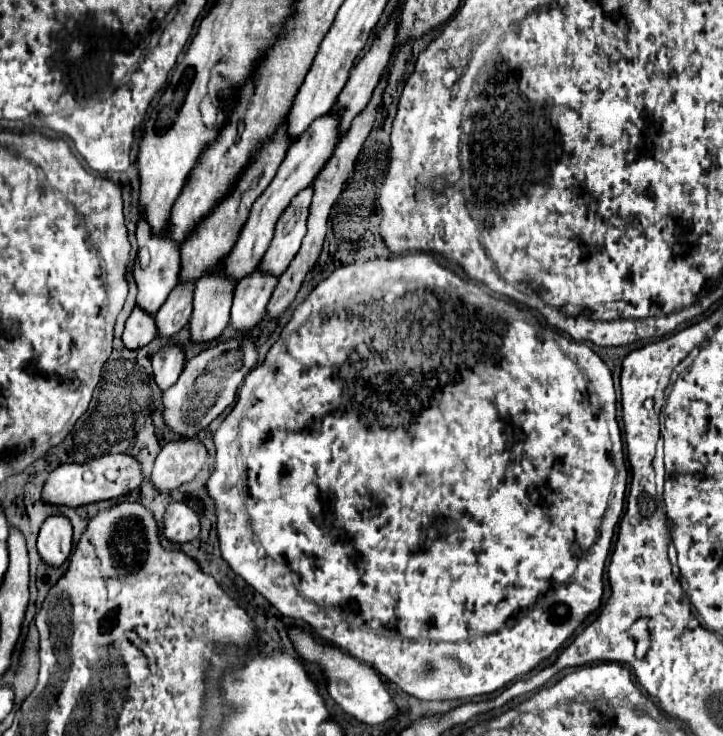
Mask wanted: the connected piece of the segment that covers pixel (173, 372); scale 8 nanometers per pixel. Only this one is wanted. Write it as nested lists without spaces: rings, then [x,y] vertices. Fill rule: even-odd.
[[[167,346],[153,356],[153,374],[159,390],[167,390],[177,382],[183,364],[185,364],[185,356],[183,350],[177,346]]]

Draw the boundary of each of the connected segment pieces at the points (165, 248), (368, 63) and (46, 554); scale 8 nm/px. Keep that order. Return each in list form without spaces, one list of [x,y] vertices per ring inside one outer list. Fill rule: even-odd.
[[[169,220],[169,226],[167,226],[167,230],[165,236],[154,237],[151,236],[151,228],[147,226],[147,222],[139,222],[137,224],[137,232],[135,232],[135,236],[137,236],[137,246],[139,246],[139,252],[137,252],[137,260],[135,260],[135,266],[131,266],[131,274],[133,274],[133,278],[135,278],[135,282],[137,282],[137,306],[141,308],[141,310],[145,310],[147,314],[151,314],[151,316],[155,316],[157,314],[157,310],[165,304],[165,298],[169,296],[169,292],[173,290],[173,286],[177,286],[177,282],[179,282],[179,268],[181,268],[181,256],[179,256],[179,248],[178,244],[175,244],[171,238],[169,238],[169,228],[171,227],[171,223]]]
[[[399,10],[393,14],[391,22],[389,22],[387,28],[381,32],[381,36],[373,42],[371,50],[369,50],[369,52],[361,58],[361,62],[351,70],[349,82],[347,82],[345,88],[341,90],[341,94],[339,94],[339,98],[337,98],[337,104],[335,104],[333,110],[331,110],[333,114],[339,116],[339,136],[337,136],[339,140],[349,132],[349,126],[351,126],[353,118],[369,104],[369,100],[371,100],[371,96],[373,96],[373,90],[375,90],[375,86],[377,86],[377,82],[379,82],[379,78],[381,78],[381,74],[383,74],[387,62],[389,62],[391,48],[393,48],[393,40],[395,40],[395,20],[397,20],[397,16],[399,16]]]
[[[51,516],[43,522],[39,538],[37,538],[37,552],[47,566],[61,566],[71,554],[71,522],[65,516]]]

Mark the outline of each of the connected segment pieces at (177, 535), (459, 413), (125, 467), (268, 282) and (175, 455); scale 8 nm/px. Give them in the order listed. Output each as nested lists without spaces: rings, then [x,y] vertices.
[[[173,502],[163,514],[163,538],[171,544],[187,544],[199,534],[197,514],[183,502]]]
[[[362,249],[362,253],[357,253],[357,257],[363,262],[355,262],[355,264],[347,264],[347,266],[337,268],[327,280],[323,280],[321,284],[317,284],[311,290],[311,294],[305,298],[305,302],[301,302],[295,308],[291,320],[285,324],[289,328],[283,328],[279,340],[270,348],[265,360],[255,370],[249,372],[247,380],[243,382],[243,386],[239,390],[235,405],[227,414],[227,418],[221,422],[219,430],[215,432],[213,440],[215,440],[217,454],[215,454],[215,468],[207,480],[207,494],[215,504],[219,550],[221,550],[223,560],[231,566],[231,570],[237,576],[241,576],[249,586],[253,586],[261,596],[265,596],[283,616],[293,618],[293,620],[303,620],[305,624],[311,626],[311,630],[323,642],[335,646],[335,648],[341,648],[349,656],[369,664],[373,670],[377,670],[379,674],[383,674],[385,678],[395,682],[409,696],[415,696],[419,700],[459,700],[459,698],[475,698],[475,696],[493,694],[493,692],[501,690],[505,684],[509,684],[511,680],[525,676],[527,672],[537,668],[541,662],[545,662],[601,606],[603,570],[605,570],[605,562],[607,562],[613,532],[615,532],[615,528],[611,528],[611,526],[615,526],[621,518],[623,502],[625,502],[625,488],[627,488],[627,470],[625,470],[621,430],[617,424],[617,394],[613,388],[613,378],[611,378],[607,364],[591,350],[587,343],[575,342],[575,340],[551,330],[549,326],[543,326],[529,310],[517,308],[512,300],[491,292],[492,290],[488,286],[486,288],[486,285],[485,288],[481,288],[481,284],[475,282],[479,285],[475,286],[473,282],[465,280],[465,276],[459,276],[457,272],[439,264],[435,260],[435,256],[431,256],[431,254],[413,252],[413,254],[405,254],[405,256],[375,258],[375,260],[367,260],[368,256],[374,256],[374,253]]]
[[[109,454],[109,456],[95,458],[87,464],[63,464],[59,468],[55,468],[49,474],[49,478],[41,490],[41,500],[43,500],[43,504],[49,504],[49,506],[77,508],[77,506],[95,504],[101,500],[119,498],[119,496],[139,488],[139,484],[141,484],[139,462],[125,454]]]
[[[259,270],[239,282],[231,308],[231,326],[237,330],[237,334],[245,336],[261,322],[275,286],[277,278],[265,276]]]
[[[181,438],[165,444],[151,472],[153,488],[157,492],[171,492],[191,482],[205,464],[205,458],[207,450],[197,438]]]

